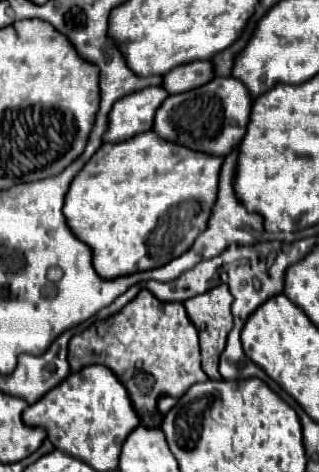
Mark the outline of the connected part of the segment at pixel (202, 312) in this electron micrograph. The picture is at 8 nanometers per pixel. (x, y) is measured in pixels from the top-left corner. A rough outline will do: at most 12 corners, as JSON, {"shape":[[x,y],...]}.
{"shape":[[227,285],[185,301],[201,339],[203,371],[221,379],[219,355],[233,327]]}

